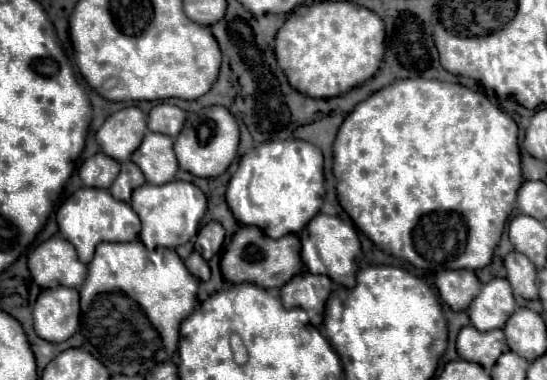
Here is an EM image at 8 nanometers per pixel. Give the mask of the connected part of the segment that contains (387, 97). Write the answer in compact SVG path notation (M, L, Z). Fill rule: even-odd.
M405 78L373 92L343 120L333 144L337 198L353 224L381 250L417 268L479 270L491 262L523 182L517 124L485 94L461 84Z

